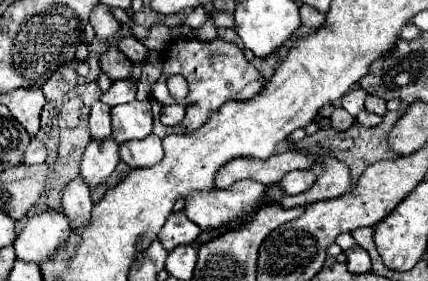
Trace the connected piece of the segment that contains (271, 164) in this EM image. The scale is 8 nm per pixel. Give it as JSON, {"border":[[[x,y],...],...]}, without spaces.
{"border":[[[294,149],[276,153],[264,161],[240,157],[240,159],[232,159],[216,173],[216,187],[228,189],[232,187],[232,183],[242,179],[252,179],[262,185],[272,185],[272,183],[278,183],[282,175],[286,175],[288,171],[312,169],[312,167],[314,167],[314,159]]]}

